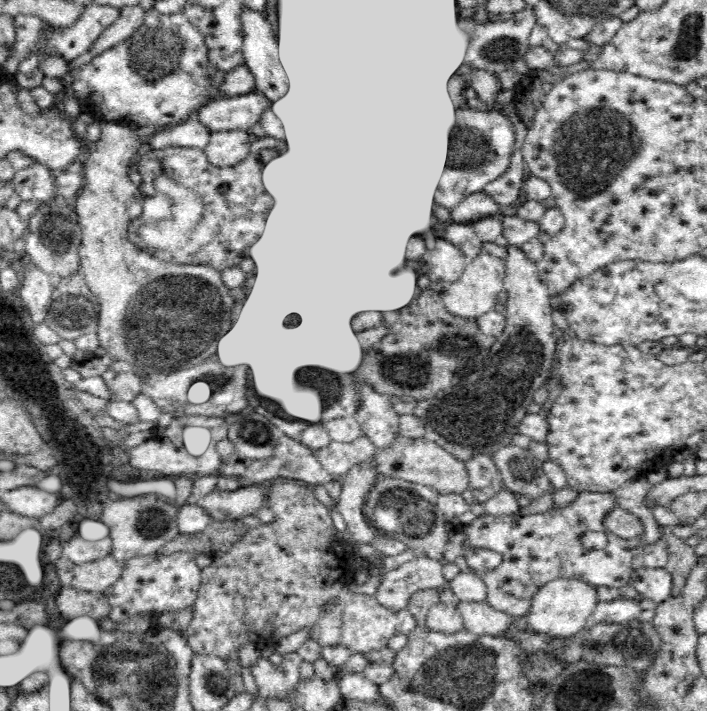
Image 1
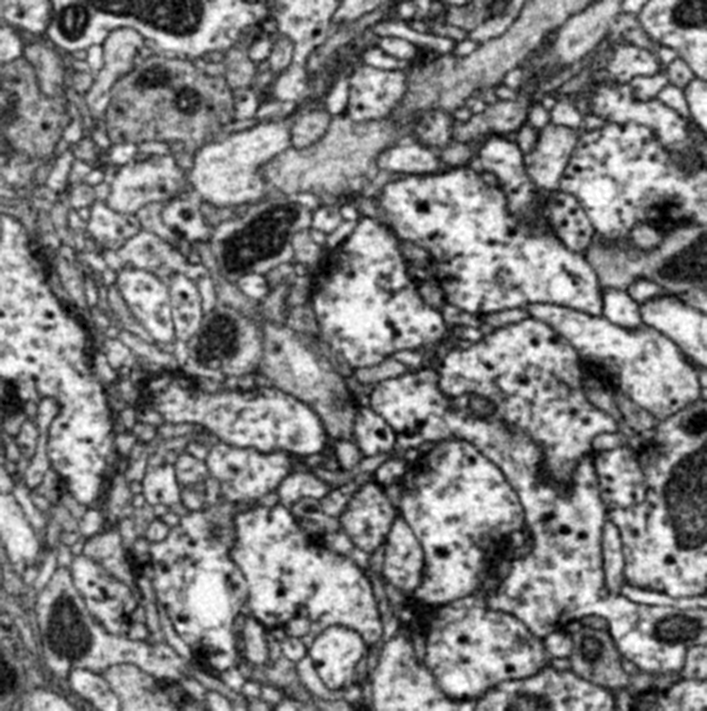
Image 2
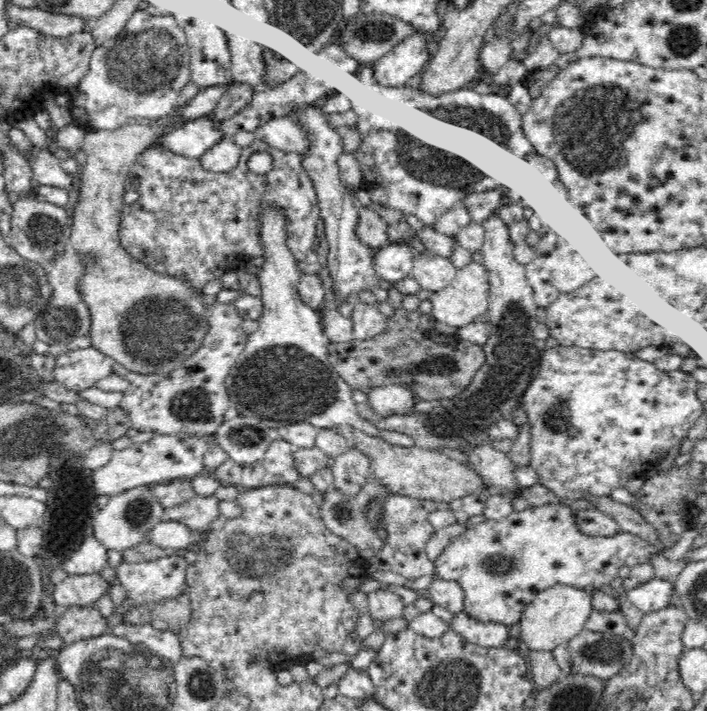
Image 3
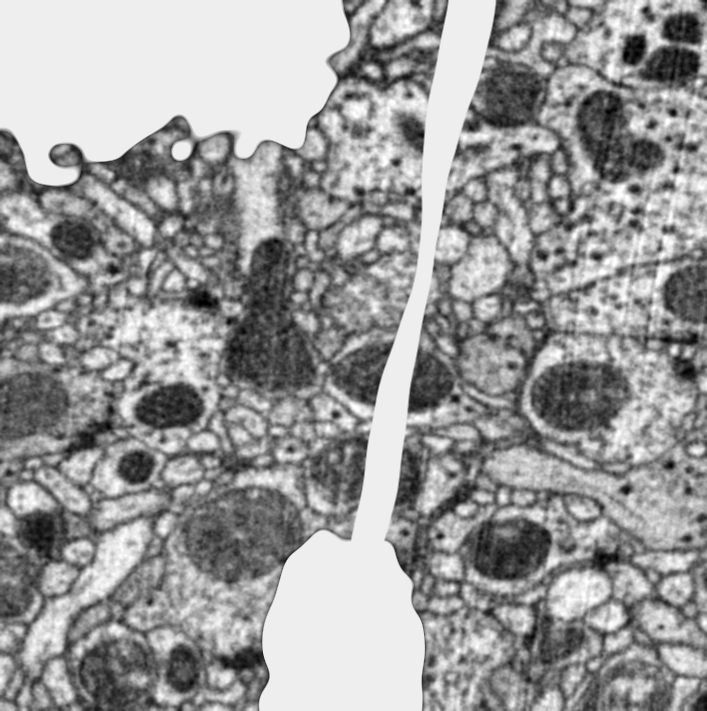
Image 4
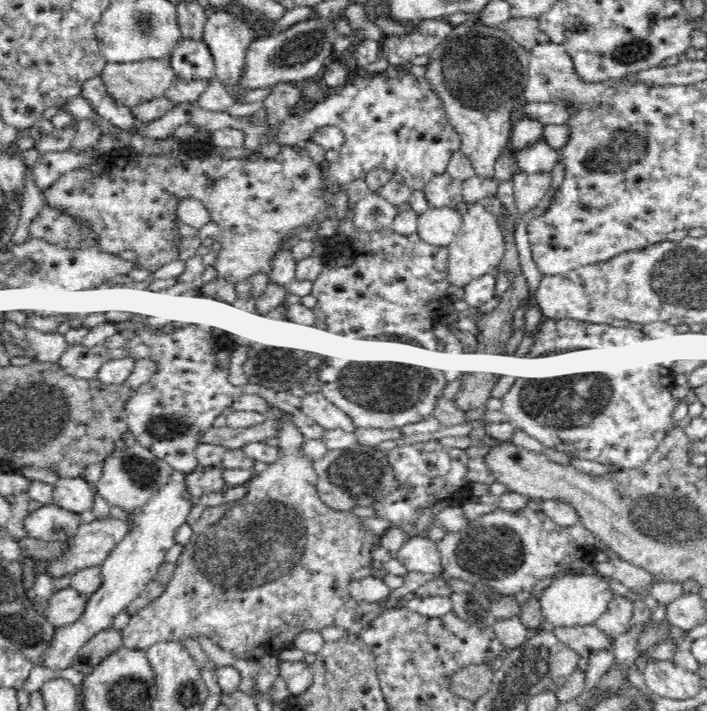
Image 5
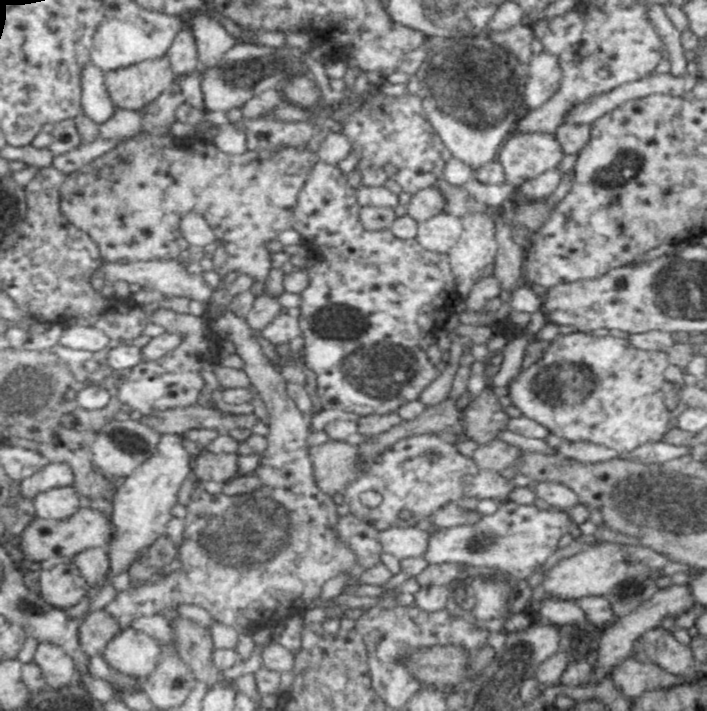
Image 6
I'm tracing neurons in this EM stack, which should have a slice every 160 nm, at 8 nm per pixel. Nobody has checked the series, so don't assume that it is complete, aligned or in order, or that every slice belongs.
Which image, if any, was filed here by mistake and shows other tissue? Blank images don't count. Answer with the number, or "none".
2

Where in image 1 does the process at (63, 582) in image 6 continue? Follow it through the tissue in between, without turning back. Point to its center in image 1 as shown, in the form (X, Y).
(98, 576)

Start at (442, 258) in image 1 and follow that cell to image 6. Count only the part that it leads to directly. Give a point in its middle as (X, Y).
(437, 235)

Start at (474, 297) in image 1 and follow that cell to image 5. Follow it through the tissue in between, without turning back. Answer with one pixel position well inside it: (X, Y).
(480, 250)

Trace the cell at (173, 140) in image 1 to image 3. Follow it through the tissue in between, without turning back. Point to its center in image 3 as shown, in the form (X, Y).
(192, 140)

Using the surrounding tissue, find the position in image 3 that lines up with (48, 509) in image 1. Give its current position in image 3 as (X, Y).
(38, 523)

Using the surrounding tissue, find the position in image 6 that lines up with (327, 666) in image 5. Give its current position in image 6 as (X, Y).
(327, 660)

